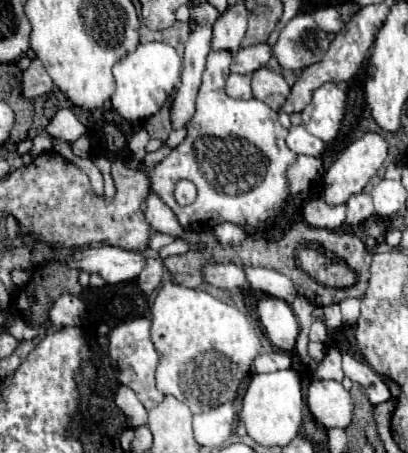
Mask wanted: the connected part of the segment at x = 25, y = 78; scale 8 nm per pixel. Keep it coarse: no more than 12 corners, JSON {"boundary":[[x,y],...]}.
{"boundary":[[33,60],[21,76],[25,100],[49,94],[55,82]]}

